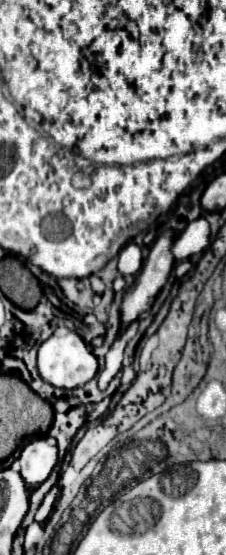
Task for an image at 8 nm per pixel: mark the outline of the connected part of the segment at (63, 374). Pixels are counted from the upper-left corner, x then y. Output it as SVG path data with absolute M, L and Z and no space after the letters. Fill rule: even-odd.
M56 328L56 332L40 344L38 348L38 372L44 382L52 384L54 388L62 390L74 390L84 386L88 380L92 380L98 372L98 362L90 350L90 346L74 332L66 328Z

